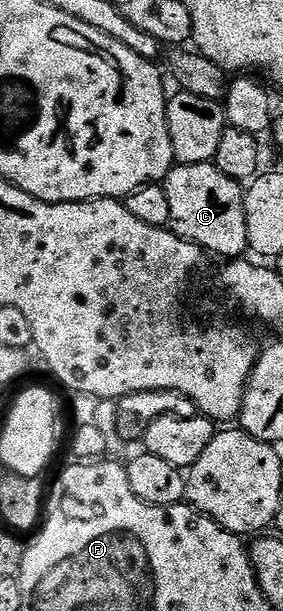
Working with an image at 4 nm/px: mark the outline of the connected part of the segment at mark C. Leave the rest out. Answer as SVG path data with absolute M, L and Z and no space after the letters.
M212 162L190 164L189 166L176 164L163 178L162 185L166 192L166 200L170 200L168 226L173 234L177 234L179 238L184 238L188 242L193 242L209 255L225 254L225 259L228 260L239 259L243 255L240 253L249 249L248 233L246 232L246 208L244 207L246 190L237 179L223 174Z

